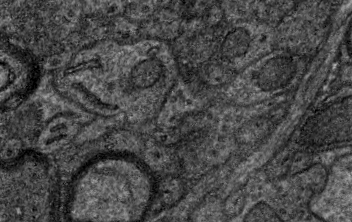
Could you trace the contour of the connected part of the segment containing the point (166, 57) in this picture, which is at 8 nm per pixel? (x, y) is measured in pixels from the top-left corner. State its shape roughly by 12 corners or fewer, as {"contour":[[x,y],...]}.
{"contour":[[107,37],[54,72],[97,116],[154,121],[180,74],[171,42]]}

